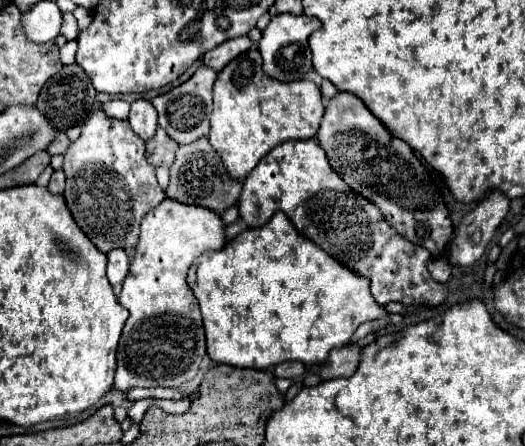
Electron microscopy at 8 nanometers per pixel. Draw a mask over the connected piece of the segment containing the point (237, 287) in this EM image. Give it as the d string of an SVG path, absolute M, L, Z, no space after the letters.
M277 211L261 227L245 229L227 241L223 249L199 255L189 269L187 283L201 307L209 357L231 367L263 371L283 361L323 363L331 349L349 343L361 323L383 319L397 326L403 320L400 314L389 313L375 303L365 277L351 273L329 253L323 253L323 249L299 235L283 211Z

